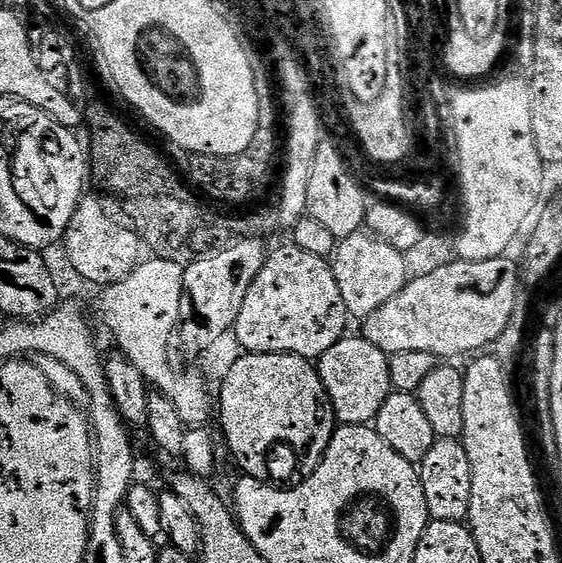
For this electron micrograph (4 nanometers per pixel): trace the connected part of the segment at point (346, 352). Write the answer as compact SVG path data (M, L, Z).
M350 334L336 342L332 350L328 350L318 361L316 367L324 382L324 390L328 394L331 406L334 407L334 419L339 425L369 425L380 414L380 406L390 397L390 375L388 374L389 355L381 352L372 342L362 339L361 335Z

